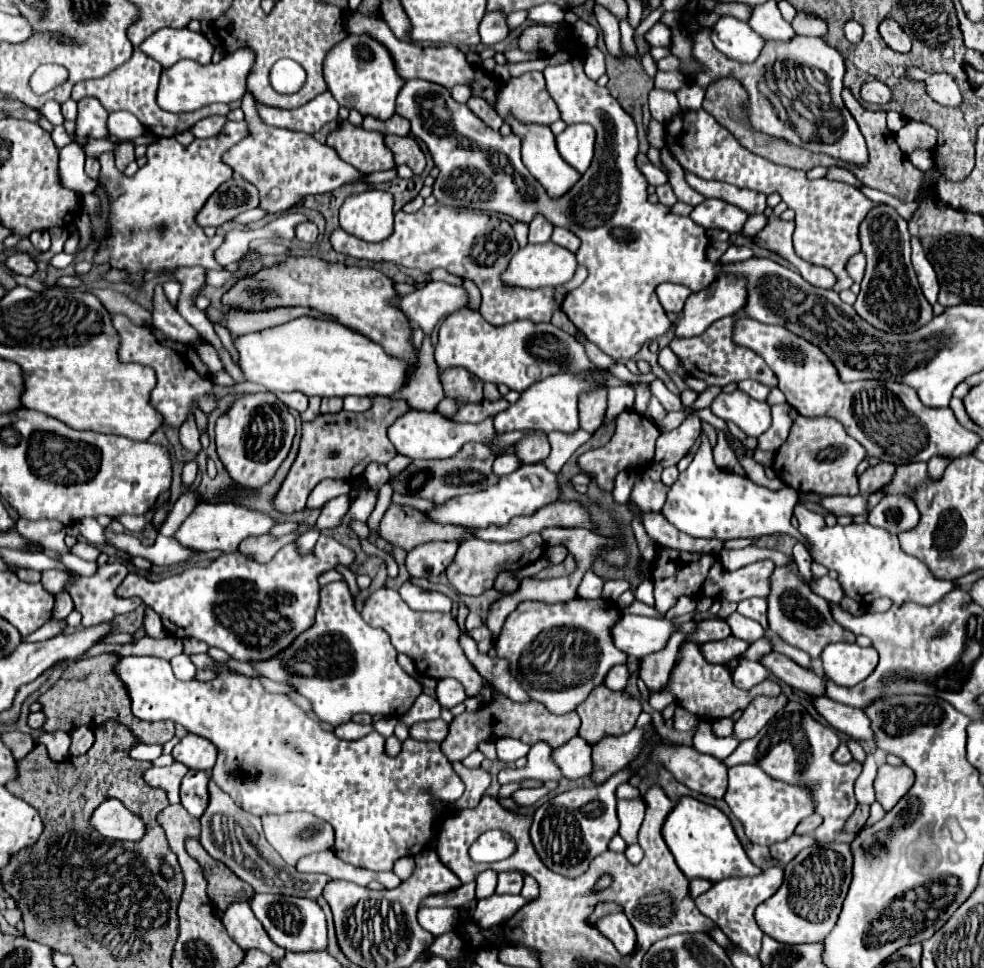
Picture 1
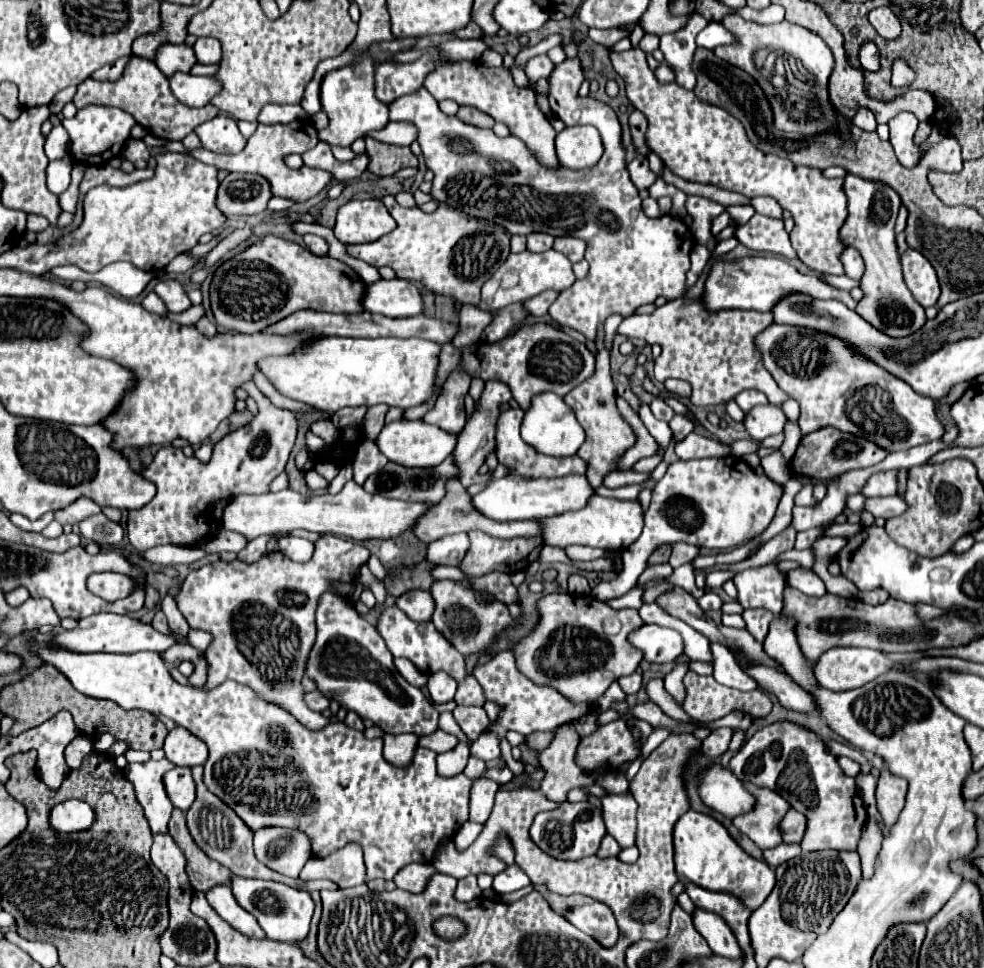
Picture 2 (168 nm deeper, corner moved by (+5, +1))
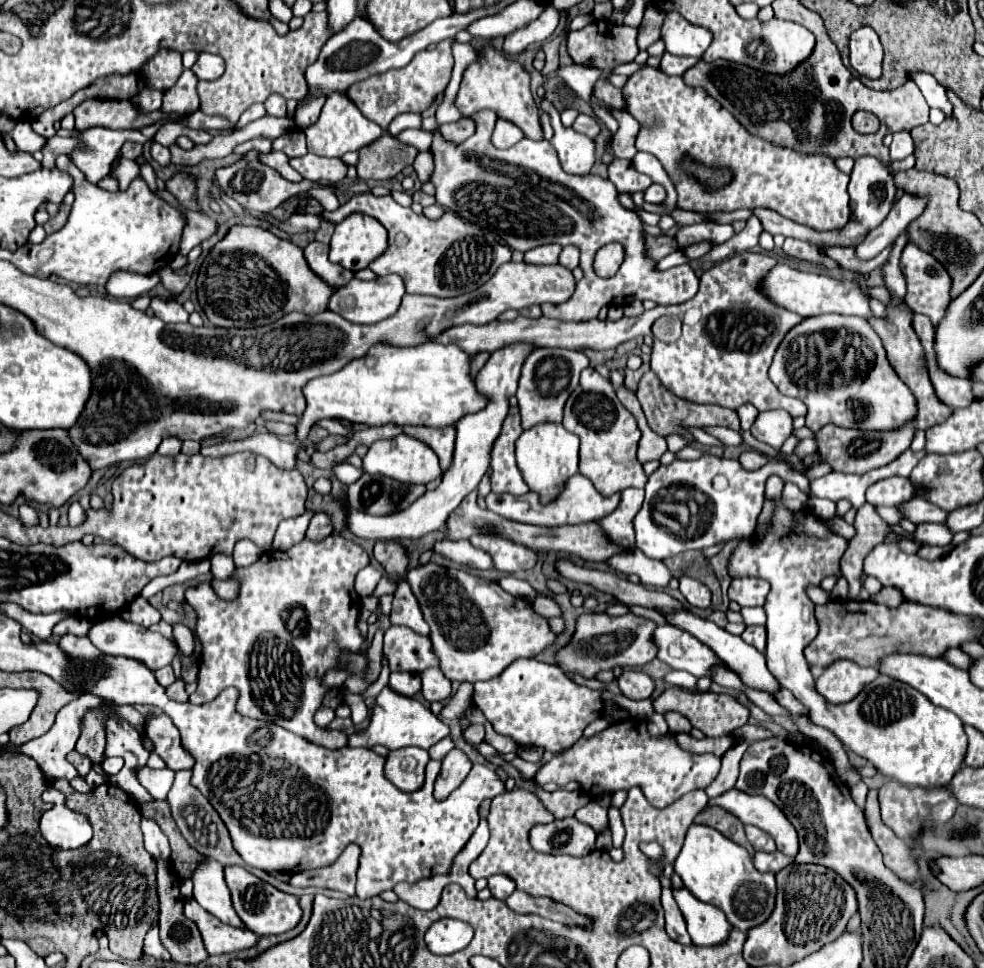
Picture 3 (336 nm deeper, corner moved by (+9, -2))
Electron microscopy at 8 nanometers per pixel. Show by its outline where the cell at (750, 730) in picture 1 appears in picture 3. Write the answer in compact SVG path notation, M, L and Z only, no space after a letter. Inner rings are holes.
M627 717L623 721L611 723L607 729L603 729L601 733L589 739L579 739L569 751L545 763L537 771L535 781L539 785L557 783L559 787L567 785L569 781L577 781L591 799L599 797L605 791L607 793L615 793L619 789L627 791L639 785L647 801L661 809L693 789L699 787L705 789L711 783L711 779L715 779L715 773L719 773L717 755L713 753L691 755L675 743L671 733L661 737L651 737L647 733L645 719Z

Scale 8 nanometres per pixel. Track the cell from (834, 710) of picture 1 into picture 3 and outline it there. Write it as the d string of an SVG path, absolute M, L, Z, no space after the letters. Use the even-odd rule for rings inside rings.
M679 611L679 615L671 615L669 619L671 625L695 635L701 643L705 643L733 673L737 673L743 681L745 687L749 689L757 689L757 691L765 691L769 695L777 695L781 691L781 685L779 681L771 675L771 671L767 669L765 665L765 655L759 653L755 647L751 647L749 643L745 643L739 635L733 635L733 633L727 633L725 629L717 627L713 621L707 621L707 619L701 619L697 615L693 615L691 611Z

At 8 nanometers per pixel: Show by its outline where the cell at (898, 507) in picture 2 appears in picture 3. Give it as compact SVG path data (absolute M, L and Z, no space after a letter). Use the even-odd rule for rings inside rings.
M915 497L907 503L901 503L897 509L903 513L905 519L913 521L915 525L925 523L925 521L927 523L945 523L945 519L947 519L947 513L943 509L933 507L933 503L925 503L925 499L919 499L919 497Z

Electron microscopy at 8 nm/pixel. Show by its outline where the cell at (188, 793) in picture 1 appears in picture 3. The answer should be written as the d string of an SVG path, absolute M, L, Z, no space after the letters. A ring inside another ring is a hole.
M143 767L139 771L139 781L141 785L157 799L157 801L165 801L167 799L167 793L171 789L171 783L175 779L175 771L171 769L149 769L149 767Z

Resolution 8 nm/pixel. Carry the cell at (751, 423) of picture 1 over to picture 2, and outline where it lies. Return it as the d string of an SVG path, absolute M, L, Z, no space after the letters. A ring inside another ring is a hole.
M765 404L765 406L755 406L747 416L745 416L745 428L749 436L757 442L761 442L767 436L783 432L787 422L787 416L779 406Z

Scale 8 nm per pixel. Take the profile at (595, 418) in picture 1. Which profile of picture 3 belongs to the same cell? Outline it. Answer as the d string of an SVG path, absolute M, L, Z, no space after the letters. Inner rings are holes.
M587 367L583 373L581 373L581 381L579 381L579 387L569 395L567 403L565 403L565 415L563 415L563 425L567 427L567 431L573 431L575 435L579 435L581 439L581 455L579 455L579 473L585 475L593 487L603 493L603 495L613 495L617 491L623 491L627 487L633 487L629 481L625 483L625 473L623 469L627 469L627 461L631 459L637 459L635 453L637 453L637 443L639 443L639 429L637 429L637 423L633 419L633 415L621 405L621 401L617 399L615 395L615 389L609 381L605 381L593 367Z

